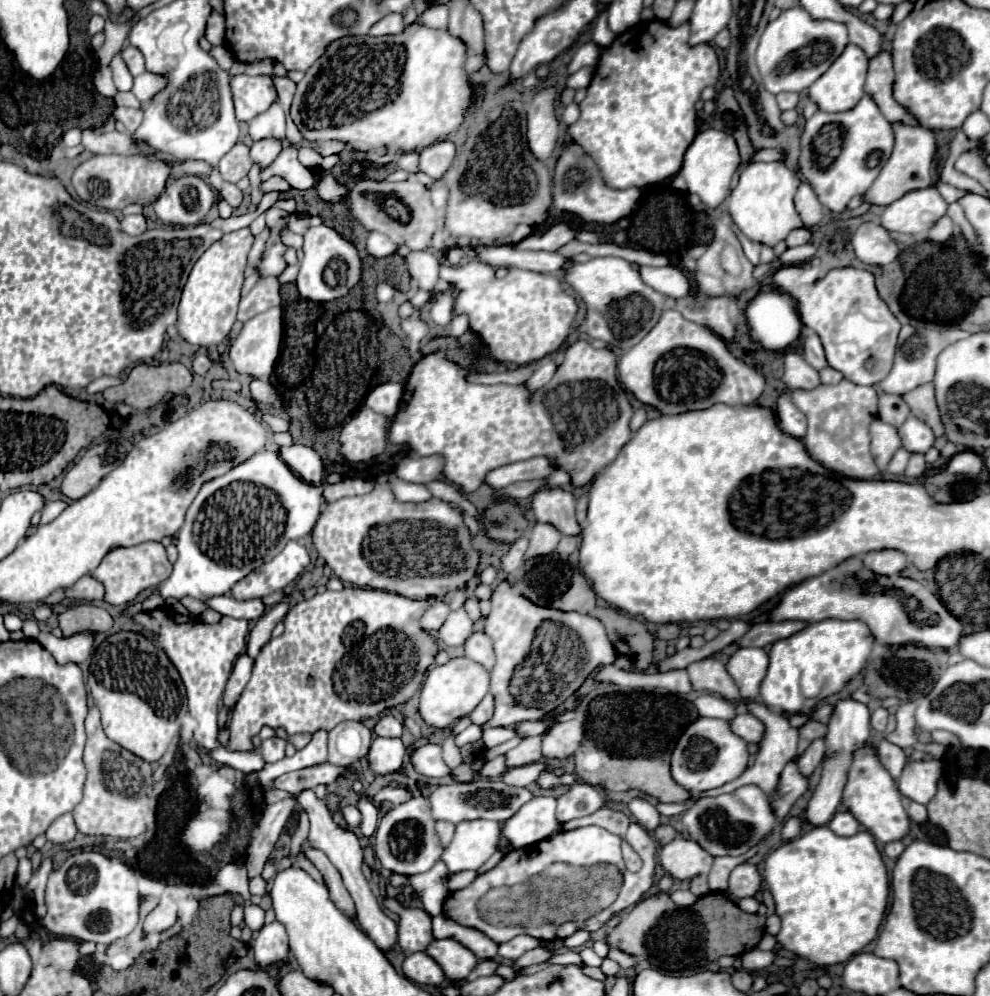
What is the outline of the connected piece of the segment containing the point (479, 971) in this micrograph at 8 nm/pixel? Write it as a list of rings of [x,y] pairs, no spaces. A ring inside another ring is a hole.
[[[481,960],[481,962],[475,966],[475,970],[469,974],[467,980],[475,980],[475,978],[479,978],[479,976],[493,976],[497,968],[499,968],[499,962],[495,962],[495,960]]]

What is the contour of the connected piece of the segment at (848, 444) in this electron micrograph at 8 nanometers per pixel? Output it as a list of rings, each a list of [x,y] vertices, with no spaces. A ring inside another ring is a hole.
[[[841,380],[837,386],[821,384],[813,390],[791,390],[791,400],[807,416],[809,426],[803,444],[813,460],[847,478],[877,478],[879,470],[869,452],[869,424],[875,418],[873,408],[877,408],[877,390],[873,386],[859,386],[849,380]],[[857,398],[867,398],[867,402]]]

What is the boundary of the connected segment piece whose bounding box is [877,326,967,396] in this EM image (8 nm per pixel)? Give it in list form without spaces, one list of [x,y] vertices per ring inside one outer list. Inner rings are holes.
[[[909,326],[901,328],[899,342],[897,342],[897,354],[895,354],[895,364],[893,364],[889,376],[877,384],[877,388],[881,392],[903,396],[909,390],[931,382],[933,374],[935,374],[935,360],[937,360],[939,352],[943,348],[947,348],[949,344],[967,336],[967,332],[963,332],[963,330],[945,330],[945,332],[935,332],[935,330],[925,330],[925,328],[913,328],[911,332],[909,330],[911,330]]]

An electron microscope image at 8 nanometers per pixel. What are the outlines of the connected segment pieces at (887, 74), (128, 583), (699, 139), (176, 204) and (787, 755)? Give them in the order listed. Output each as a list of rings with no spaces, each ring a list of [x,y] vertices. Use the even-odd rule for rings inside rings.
[[[881,50],[873,58],[869,58],[869,74],[867,74],[865,92],[875,100],[875,104],[881,110],[881,114],[889,122],[917,124],[917,120],[903,106],[899,106],[895,102],[895,98],[891,94],[891,88],[893,88],[893,62],[891,62],[891,54]]]
[[[143,542],[129,548],[117,546],[111,548],[101,564],[91,572],[91,576],[103,584],[105,588],[105,602],[113,606],[125,606],[131,604],[143,590],[157,588],[163,580],[167,580],[171,574],[171,562],[167,560],[165,546],[161,542]]]
[[[709,128],[709,130],[699,132],[695,140],[691,142],[691,146],[687,148],[685,158],[683,158],[683,168],[679,174],[685,178],[691,194],[697,194],[705,206],[717,208],[729,196],[731,180],[739,164],[741,164],[741,158],[739,158],[739,150],[733,138],[729,138],[729,134],[721,130]]]
[[[181,176],[167,184],[155,202],[155,214],[163,224],[199,224],[215,202],[215,192],[201,176]]]
[[[749,702],[747,708],[749,708],[749,712],[751,712],[753,716],[757,716],[757,718],[765,724],[765,738],[759,742],[759,752],[757,752],[757,758],[755,758],[753,766],[751,766],[749,770],[745,770],[737,780],[727,782],[727,784],[721,786],[721,788],[713,788],[713,790],[705,790],[705,792],[693,792],[693,794],[689,796],[689,800],[695,802],[695,800],[701,798],[701,796],[717,796],[717,794],[723,794],[723,792],[733,792],[733,790],[737,790],[739,786],[745,786],[745,784],[757,784],[757,786],[761,786],[761,790],[763,790],[769,798],[775,798],[775,796],[777,796],[779,776],[781,776],[781,770],[785,768],[785,764],[791,760],[791,742],[797,742],[799,730],[789,724],[787,716],[783,716],[783,714],[779,714],[779,712],[773,712],[773,710],[769,710],[767,706],[763,706],[763,704]]]

